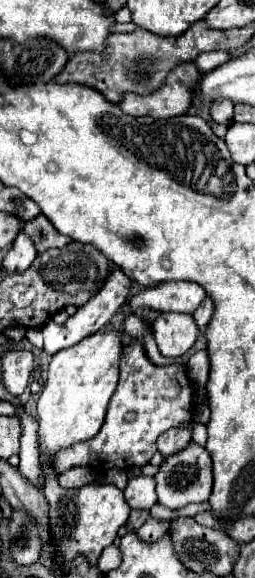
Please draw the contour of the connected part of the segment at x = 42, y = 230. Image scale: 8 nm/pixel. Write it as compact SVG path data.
M38 214L34 220L24 222L22 230L30 236L30 240L32 240L32 244L34 244L34 248L36 248L38 254L42 254L42 252L46 252L50 248L64 248L66 244L72 242L68 236L62 236L50 224L50 220L46 220L44 214Z

